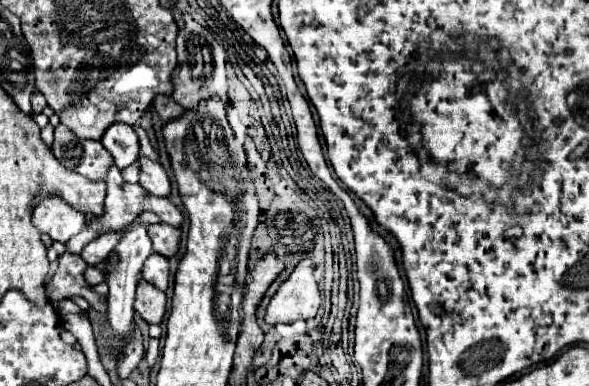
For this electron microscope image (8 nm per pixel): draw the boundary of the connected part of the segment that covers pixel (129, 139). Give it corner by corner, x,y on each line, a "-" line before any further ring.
124,122
108,126
106,134
102,136
104,148
114,156
116,166
122,170
130,166
138,156
138,136
132,126
126,126

